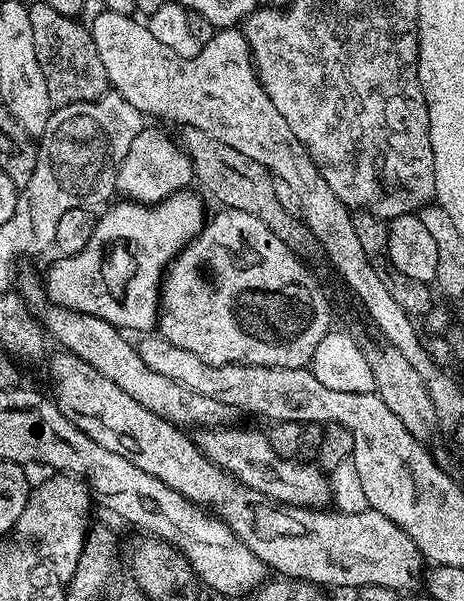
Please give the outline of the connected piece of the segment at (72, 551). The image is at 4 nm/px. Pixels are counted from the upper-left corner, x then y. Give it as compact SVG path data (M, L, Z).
M55 474L52 477L52 480L45 481L40 488L38 485L32 491L25 502L25 510L21 510L17 532L27 540L36 540L50 571L61 582L69 582L77 570L77 562L85 546L93 497L86 483L74 476Z

